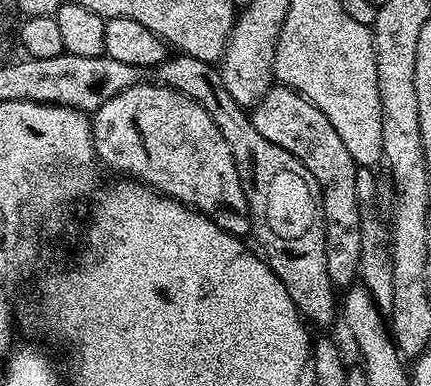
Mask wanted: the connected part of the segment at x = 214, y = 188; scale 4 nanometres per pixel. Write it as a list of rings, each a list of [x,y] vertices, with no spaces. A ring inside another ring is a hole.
[[[134,84],[129,86],[129,90],[121,90],[121,94],[113,94],[109,102],[94,112],[91,133],[96,157],[102,163],[104,160],[113,171],[119,172],[115,174],[122,174],[171,200],[186,204],[188,208],[220,224],[233,236],[243,238],[251,232],[245,190],[241,190],[241,178],[237,178],[231,144],[225,142],[221,130],[217,130],[217,122],[213,122],[213,118],[209,118],[207,111],[197,106],[193,98],[160,84]]]

